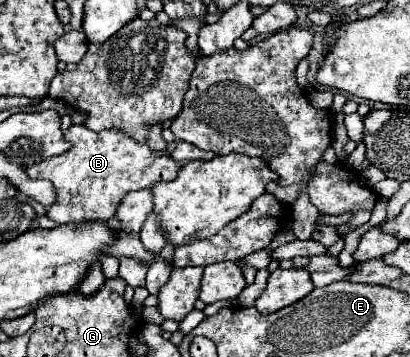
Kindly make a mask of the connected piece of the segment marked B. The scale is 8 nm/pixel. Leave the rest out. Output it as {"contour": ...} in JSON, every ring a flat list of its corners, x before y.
{"contour":[[74,124,68,128,66,136,72,142,68,152,24,168,30,178,44,178,54,184,56,202,46,210,46,216,56,224,110,220,128,192,150,188,156,182,174,180,180,170,180,164,168,154,154,154,148,146,136,144,118,130,92,132,82,124]]}

